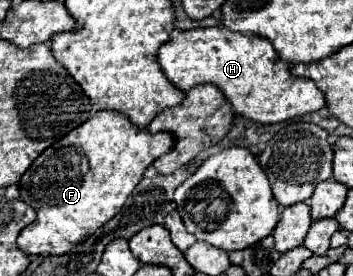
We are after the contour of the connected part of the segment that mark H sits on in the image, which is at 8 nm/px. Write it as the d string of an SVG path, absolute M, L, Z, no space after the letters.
M224 26L178 32L160 46L158 64L180 90L188 92L198 84L214 84L224 92L236 114L262 124L276 124L326 106L324 92L312 80L292 76L290 64L282 62L270 40L258 34L232 32Z

